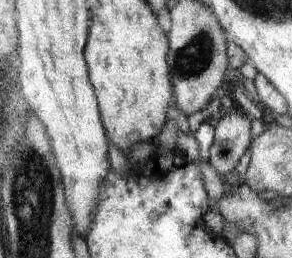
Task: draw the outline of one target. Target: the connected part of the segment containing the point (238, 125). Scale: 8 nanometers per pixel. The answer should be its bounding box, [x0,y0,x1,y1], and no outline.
[209,112,252,174]

